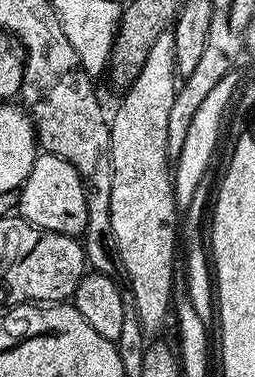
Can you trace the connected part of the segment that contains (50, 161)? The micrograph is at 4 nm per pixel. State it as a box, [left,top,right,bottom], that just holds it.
[17,153,89,238]

